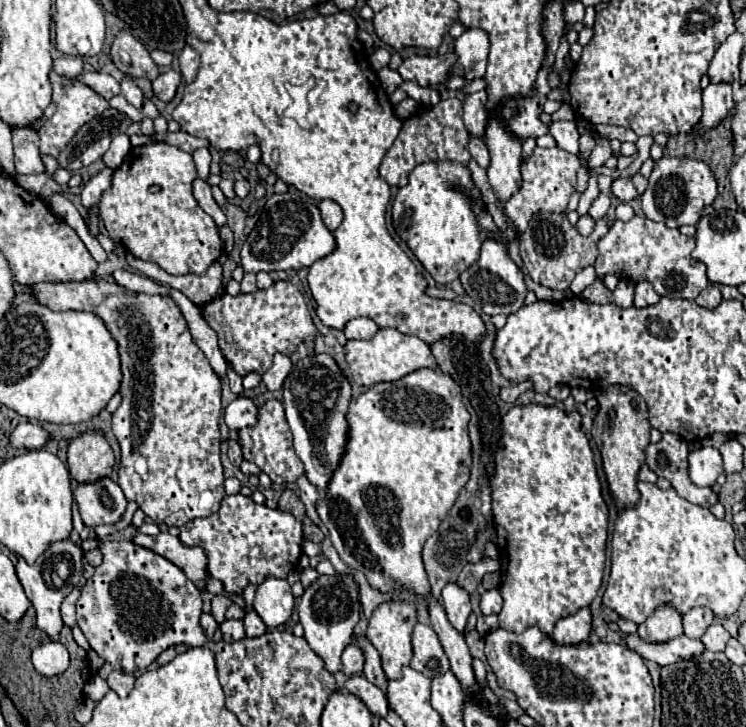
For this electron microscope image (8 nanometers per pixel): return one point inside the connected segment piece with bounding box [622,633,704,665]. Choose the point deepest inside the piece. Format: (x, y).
(671, 651)

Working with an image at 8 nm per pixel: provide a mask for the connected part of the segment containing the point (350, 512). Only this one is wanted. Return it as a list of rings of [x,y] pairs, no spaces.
[[[418,369],[398,381],[390,381],[390,383],[376,383],[372,385],[368,391],[364,391],[358,399],[354,399],[350,403],[350,409],[346,413],[346,421],[348,421],[348,437],[346,437],[346,445],[344,445],[344,455],[340,459],[338,469],[334,471],[326,493],[318,499],[316,503],[316,511],[322,519],[322,523],[328,527],[330,531],[330,539],[340,555],[340,559],[350,567],[350,569],[358,569],[366,575],[368,583],[374,589],[380,591],[392,591],[396,587],[410,587],[414,593],[420,595],[428,595],[430,593],[430,585],[426,579],[426,571],[422,565],[422,547],[426,543],[426,539],[438,531],[442,519],[446,517],[446,513],[452,509],[458,491],[466,485],[468,475],[470,475],[470,465],[472,465],[472,457],[470,457],[470,439],[468,439],[468,421],[470,415],[466,411],[466,407],[462,405],[462,393],[458,383],[454,383],[454,379],[450,379],[448,375],[442,375],[442,371],[434,371],[434,369]]]

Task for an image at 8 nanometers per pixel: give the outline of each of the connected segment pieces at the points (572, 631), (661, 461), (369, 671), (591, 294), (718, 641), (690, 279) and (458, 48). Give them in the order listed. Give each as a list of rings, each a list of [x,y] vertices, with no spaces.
[[[582,607],[578,613],[566,615],[556,621],[554,631],[552,631],[552,639],[556,643],[564,643],[564,645],[582,643],[590,635],[590,623],[592,623],[590,607]]]
[[[664,433],[658,443],[648,445],[646,463],[658,477],[670,479],[672,487],[682,499],[702,507],[714,505],[718,501],[718,495],[712,489],[694,487],[694,483],[690,483],[690,477],[686,475],[686,455],[686,441],[674,433]]]
[[[358,637],[354,643],[358,643],[366,651],[366,663],[364,663],[364,675],[366,675],[366,679],[370,683],[374,683],[378,689],[382,689],[382,693],[386,693],[388,679],[384,675],[384,669],[382,669],[382,661],[380,661],[378,651],[368,643],[366,637]]]
[[[596,279],[590,287],[586,287],[580,297],[588,303],[607,304],[612,301],[612,293],[606,289],[606,285],[600,279]]]
[[[712,623],[706,629],[706,633],[700,637],[700,641],[704,643],[704,647],[708,651],[724,651],[728,639],[730,639],[730,635],[728,635],[728,631],[720,623]]]
[[[632,217],[628,223],[616,219],[598,243],[596,271],[598,277],[606,273],[622,277],[624,273],[634,283],[650,281],[662,297],[696,299],[696,295],[708,285],[708,277],[706,265],[690,257],[692,249],[694,237],[686,237],[678,229],[670,229],[664,223],[654,223],[646,217]]]
[[[482,29],[464,31],[454,43],[456,63],[452,65],[450,75],[464,77],[468,81],[484,77],[488,63],[488,49],[490,49],[488,35]]]

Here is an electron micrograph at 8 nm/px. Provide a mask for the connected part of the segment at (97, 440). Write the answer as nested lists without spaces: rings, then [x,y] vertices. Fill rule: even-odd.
[[[86,431],[68,445],[68,471],[78,483],[108,477],[114,469],[114,453],[102,431]]]

